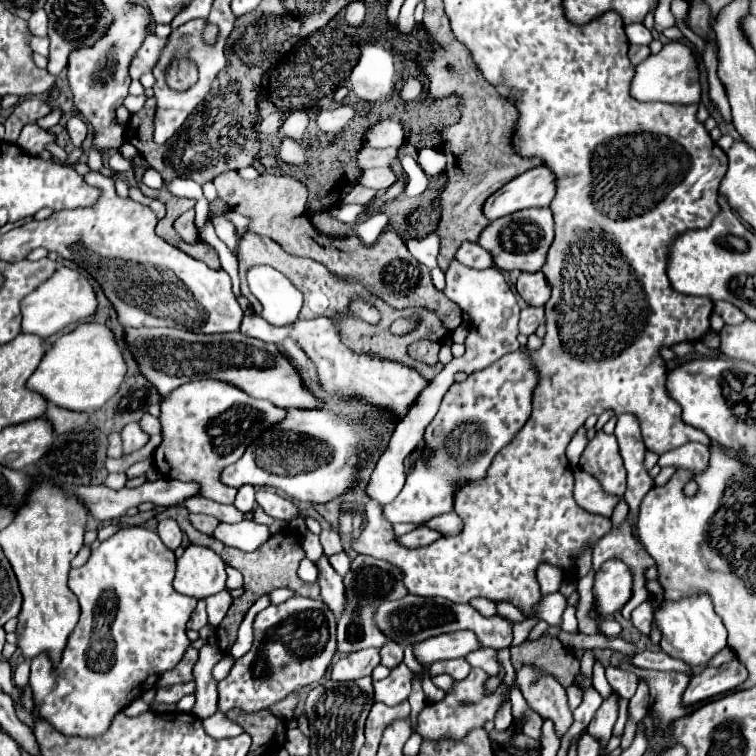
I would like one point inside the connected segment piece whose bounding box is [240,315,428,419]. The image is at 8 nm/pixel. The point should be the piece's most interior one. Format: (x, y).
(343, 372)

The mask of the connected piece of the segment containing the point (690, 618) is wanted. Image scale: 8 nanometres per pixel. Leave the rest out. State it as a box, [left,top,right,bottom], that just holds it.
[654,595,726,669]

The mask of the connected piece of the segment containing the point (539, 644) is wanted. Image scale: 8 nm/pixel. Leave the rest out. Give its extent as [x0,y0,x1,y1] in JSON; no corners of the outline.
[510,637,580,687]

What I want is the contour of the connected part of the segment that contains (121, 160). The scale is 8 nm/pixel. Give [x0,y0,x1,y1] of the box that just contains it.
[110,153,132,173]

